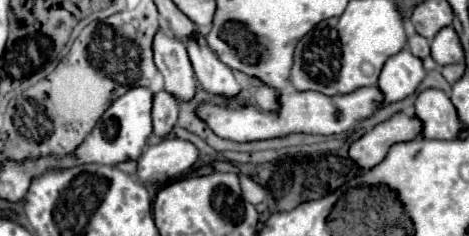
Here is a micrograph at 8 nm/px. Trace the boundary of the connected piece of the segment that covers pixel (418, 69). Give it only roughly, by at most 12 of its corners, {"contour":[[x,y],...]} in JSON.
{"contour":[[409,50],[391,56],[377,88],[383,106],[415,94],[425,70]]}

